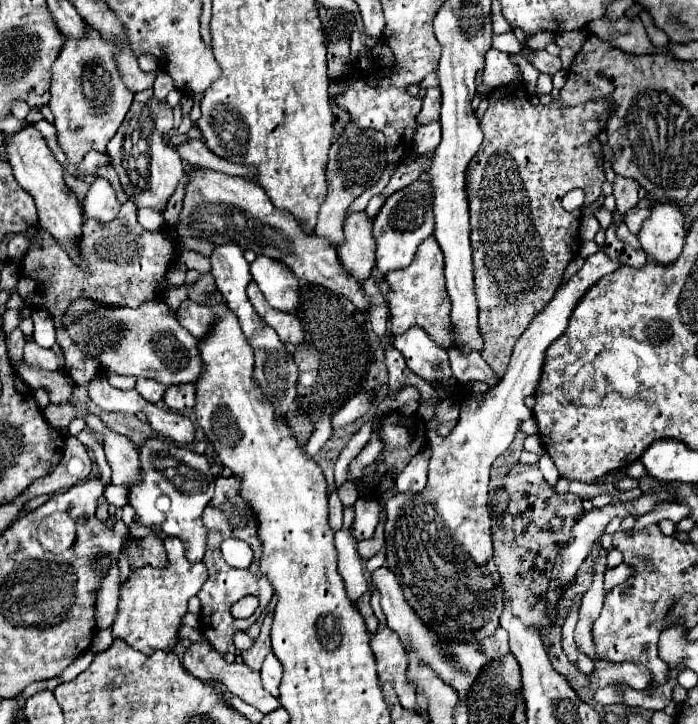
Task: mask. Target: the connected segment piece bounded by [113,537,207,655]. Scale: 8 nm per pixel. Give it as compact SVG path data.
M177 537L165 539L165 551L169 565L165 569L143 567L129 575L129 581L119 589L119 613L113 623L113 637L123 639L133 649L151 655L155 651L173 651L179 641L181 619L187 613L187 601L199 593L207 581L207 569L203 563L189 563L185 559L185 547Z

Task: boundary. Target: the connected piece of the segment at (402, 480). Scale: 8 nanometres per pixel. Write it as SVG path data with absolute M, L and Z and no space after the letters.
M425 449L411 459L411 463L397 475L395 487L397 491L423 491L427 485L427 465L429 465L431 449Z

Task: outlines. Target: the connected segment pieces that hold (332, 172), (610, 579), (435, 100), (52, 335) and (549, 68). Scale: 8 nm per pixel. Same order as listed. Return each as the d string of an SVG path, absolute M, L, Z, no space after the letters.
M347 123L347 127L341 131L337 141L331 145L329 151L329 163L327 163L327 199L321 205L319 211L319 221L315 233L321 237L327 237L335 247L343 241L343 221L347 215L347 207L357 199L365 189L373 187L385 167L387 167L387 145L385 145L385 135L375 129L359 129L357 125Z
M617 565L613 569L605 571L605 593L609 593L615 585L627 581L627 577L631 577L631 573L635 573L635 569L631 569L629 565Z
M429 87L425 97L423 97L423 107L421 113L417 115L419 125L427 125L439 121L439 87Z
M41 308L32 312L34 324L34 341L42 348L50 349L56 343L56 329L51 319L51 315Z
M523 47L525 55L531 55L531 63L535 69L539 69L541 73L549 73L555 75L557 71L561 71L561 61L555 55L549 55L547 51L529 51Z

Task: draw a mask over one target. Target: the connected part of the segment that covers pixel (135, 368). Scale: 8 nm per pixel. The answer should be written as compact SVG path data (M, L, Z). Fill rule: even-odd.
M81 297L67 309L63 327L83 351L91 353L101 363L105 371L147 377L163 385L197 383L203 373L197 339L179 325L177 317L163 301L147 301L139 309L111 309Z

